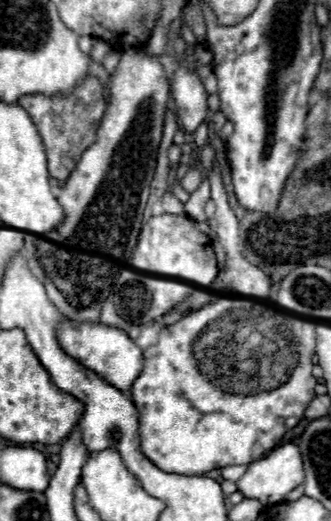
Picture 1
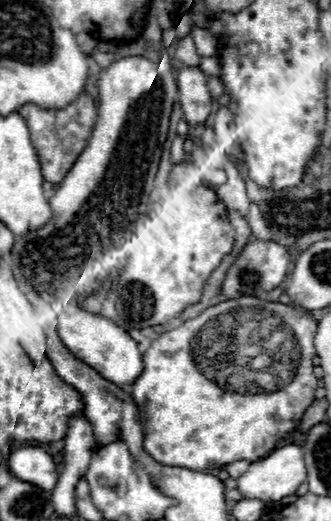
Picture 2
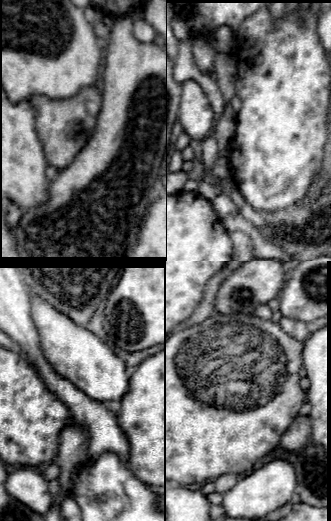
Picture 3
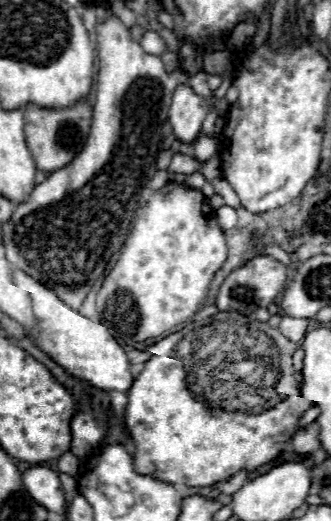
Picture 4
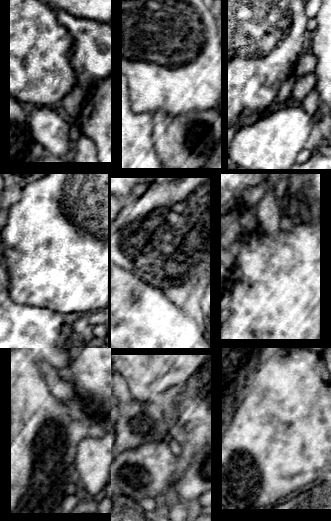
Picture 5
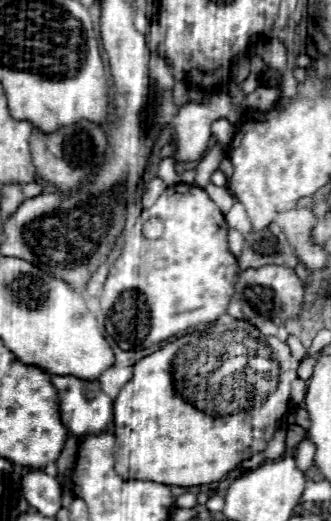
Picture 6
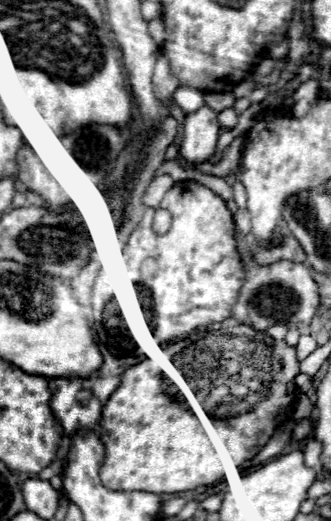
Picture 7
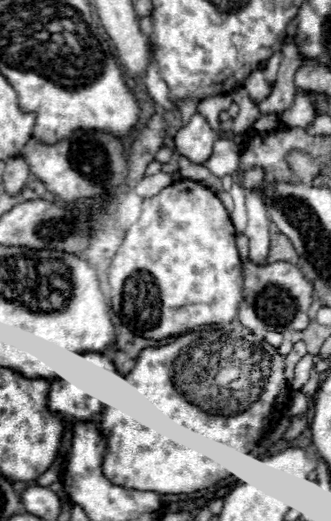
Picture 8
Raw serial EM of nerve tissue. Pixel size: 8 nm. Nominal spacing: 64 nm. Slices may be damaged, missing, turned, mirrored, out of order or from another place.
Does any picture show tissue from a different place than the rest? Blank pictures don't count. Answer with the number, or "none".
none

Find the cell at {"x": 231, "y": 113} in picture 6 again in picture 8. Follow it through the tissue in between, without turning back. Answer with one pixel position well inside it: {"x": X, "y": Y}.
{"x": 195, "y": 142}

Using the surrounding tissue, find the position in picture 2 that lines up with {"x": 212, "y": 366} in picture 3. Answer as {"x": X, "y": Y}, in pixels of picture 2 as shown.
{"x": 224, "y": 353}

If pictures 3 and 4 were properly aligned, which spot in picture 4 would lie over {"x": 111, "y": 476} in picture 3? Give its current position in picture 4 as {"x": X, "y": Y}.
{"x": 120, "y": 471}

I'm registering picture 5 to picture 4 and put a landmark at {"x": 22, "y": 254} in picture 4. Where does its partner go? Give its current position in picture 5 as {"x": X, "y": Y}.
{"x": 128, "y": 260}

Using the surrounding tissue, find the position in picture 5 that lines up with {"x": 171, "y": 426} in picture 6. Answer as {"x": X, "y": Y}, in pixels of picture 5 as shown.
{"x": 58, "y": 252}

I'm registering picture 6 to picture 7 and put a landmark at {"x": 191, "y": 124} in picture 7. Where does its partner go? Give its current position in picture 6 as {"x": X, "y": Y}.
{"x": 182, "y": 129}

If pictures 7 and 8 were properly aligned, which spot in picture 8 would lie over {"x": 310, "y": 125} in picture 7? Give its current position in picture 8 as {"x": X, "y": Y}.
{"x": 300, "y": 128}

